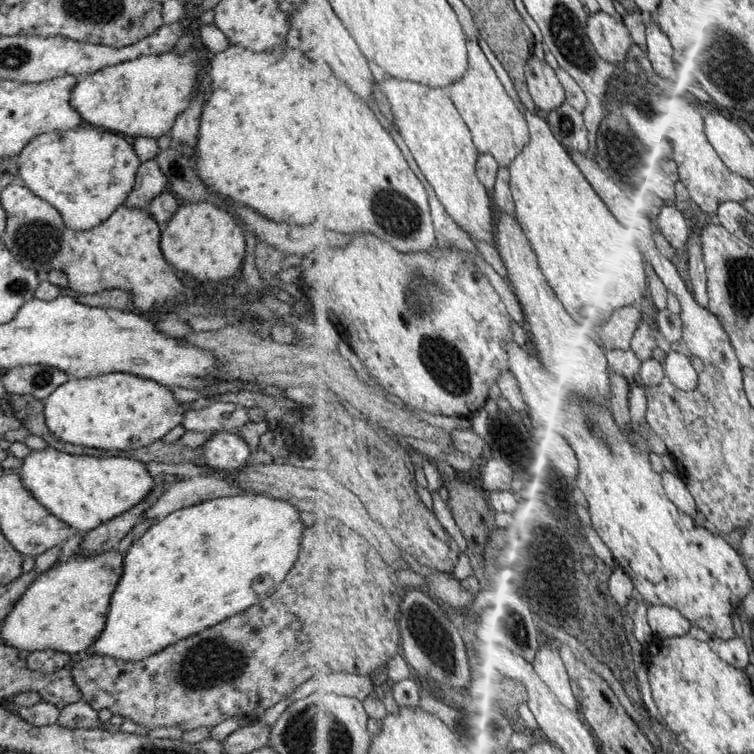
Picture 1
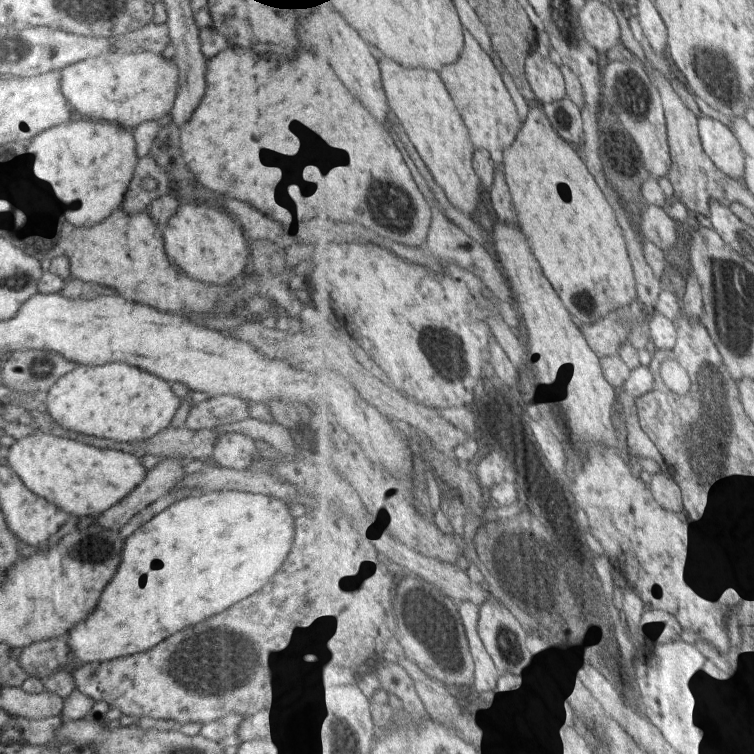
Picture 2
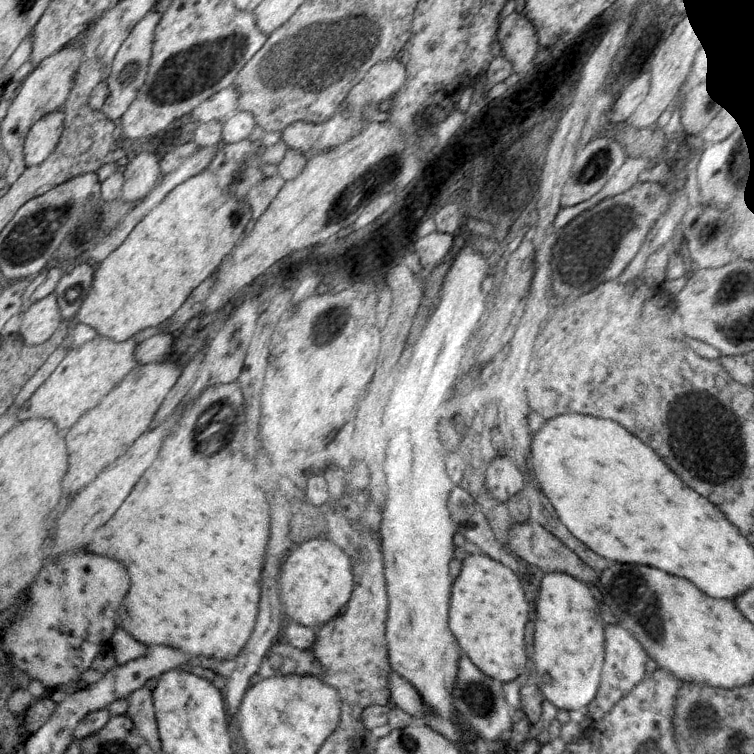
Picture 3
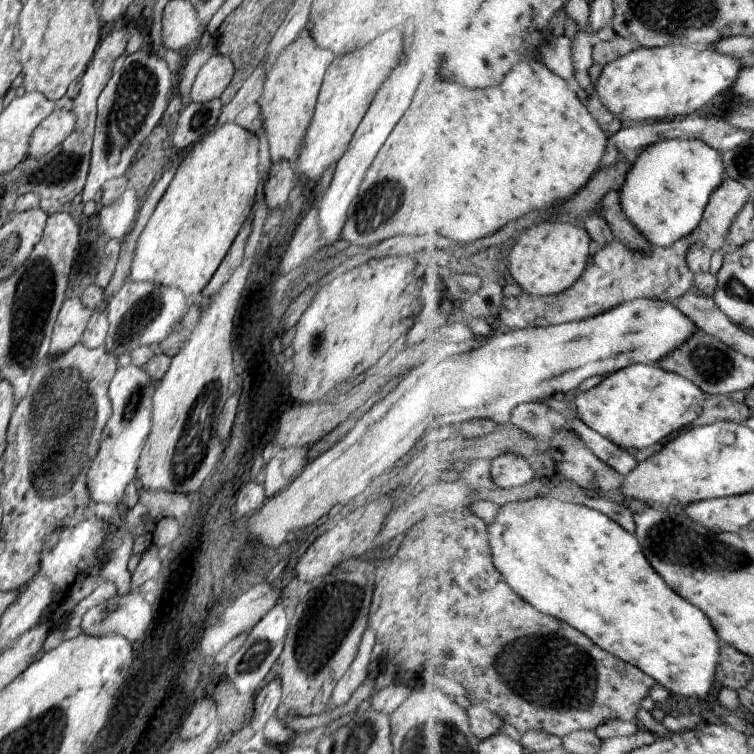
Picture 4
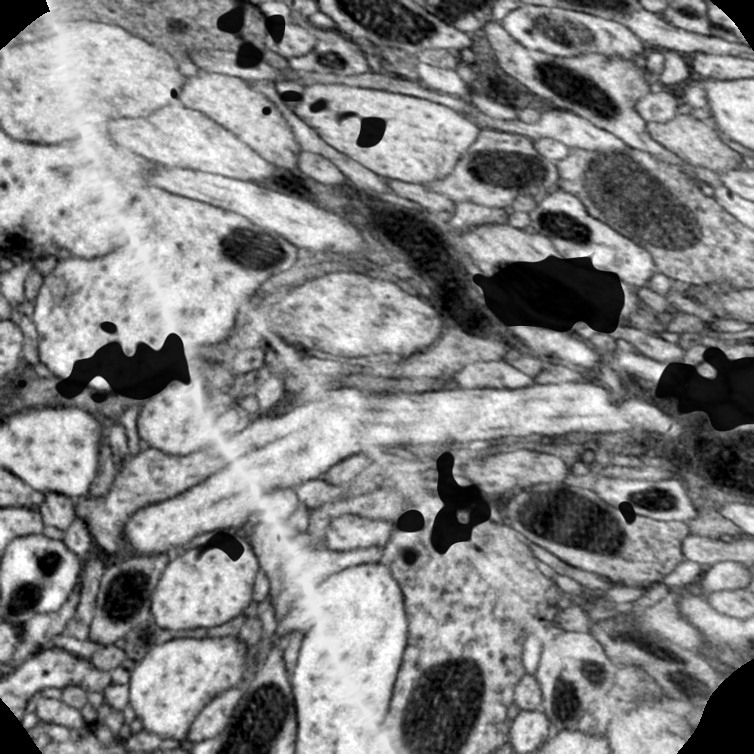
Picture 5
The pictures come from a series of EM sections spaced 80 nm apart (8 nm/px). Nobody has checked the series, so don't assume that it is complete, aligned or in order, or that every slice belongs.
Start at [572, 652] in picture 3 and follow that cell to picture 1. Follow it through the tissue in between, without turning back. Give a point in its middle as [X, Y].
[83, 492]

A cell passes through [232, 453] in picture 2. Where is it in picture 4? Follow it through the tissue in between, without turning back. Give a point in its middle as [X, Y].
[509, 470]

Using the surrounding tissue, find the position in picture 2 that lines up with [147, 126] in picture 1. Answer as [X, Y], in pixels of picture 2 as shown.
[149, 117]

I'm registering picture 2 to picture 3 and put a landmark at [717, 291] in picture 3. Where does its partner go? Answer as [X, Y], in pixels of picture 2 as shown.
[344, 726]

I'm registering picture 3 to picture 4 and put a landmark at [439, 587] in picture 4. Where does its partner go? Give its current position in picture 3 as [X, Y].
[596, 366]

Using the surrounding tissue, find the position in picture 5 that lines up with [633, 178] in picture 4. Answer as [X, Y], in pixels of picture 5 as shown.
[56, 410]

